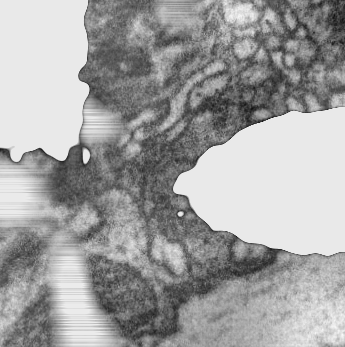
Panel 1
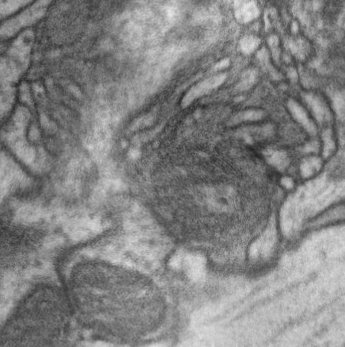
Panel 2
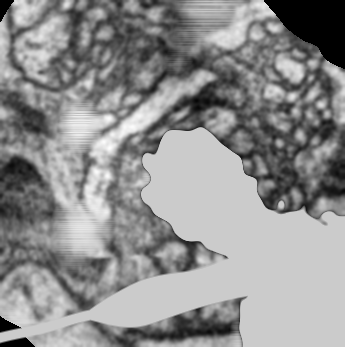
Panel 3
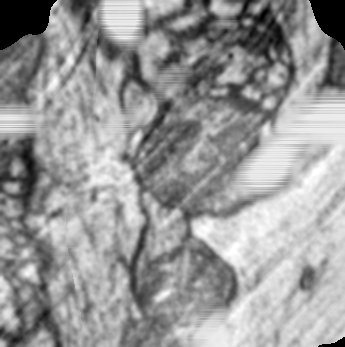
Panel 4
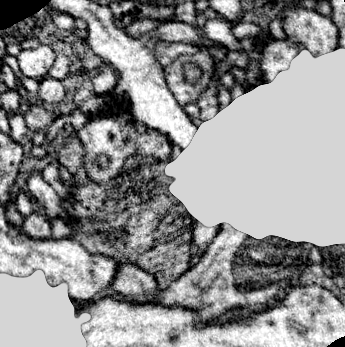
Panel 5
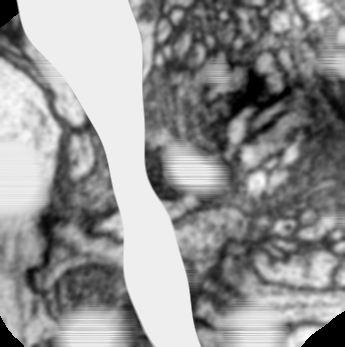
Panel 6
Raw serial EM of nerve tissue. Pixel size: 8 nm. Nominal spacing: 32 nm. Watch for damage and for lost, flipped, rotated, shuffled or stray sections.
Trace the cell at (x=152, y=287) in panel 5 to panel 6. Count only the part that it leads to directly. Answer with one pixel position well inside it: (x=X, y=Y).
(x=79, y=151)

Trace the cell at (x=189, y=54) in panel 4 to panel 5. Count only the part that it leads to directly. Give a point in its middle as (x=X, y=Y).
(x=36, y=118)

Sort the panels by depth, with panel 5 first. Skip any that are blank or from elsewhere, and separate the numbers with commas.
5, 3, 6, 1, 2, 4

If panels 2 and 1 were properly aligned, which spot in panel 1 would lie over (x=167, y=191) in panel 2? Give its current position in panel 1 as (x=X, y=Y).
(x=155, y=185)

